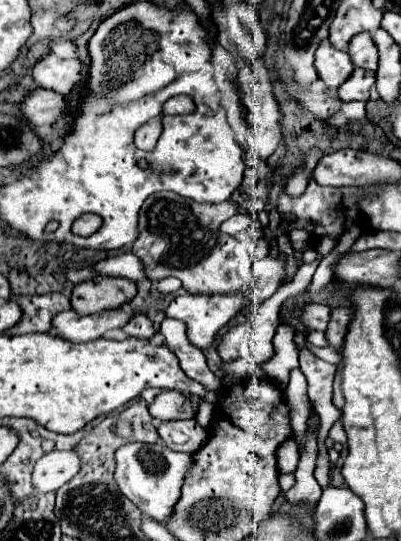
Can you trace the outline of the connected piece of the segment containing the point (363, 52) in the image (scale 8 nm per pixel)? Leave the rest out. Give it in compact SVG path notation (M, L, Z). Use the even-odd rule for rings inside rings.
M361 32L349 42L349 56L355 66L367 68L367 70L377 70L379 50L369 32Z

